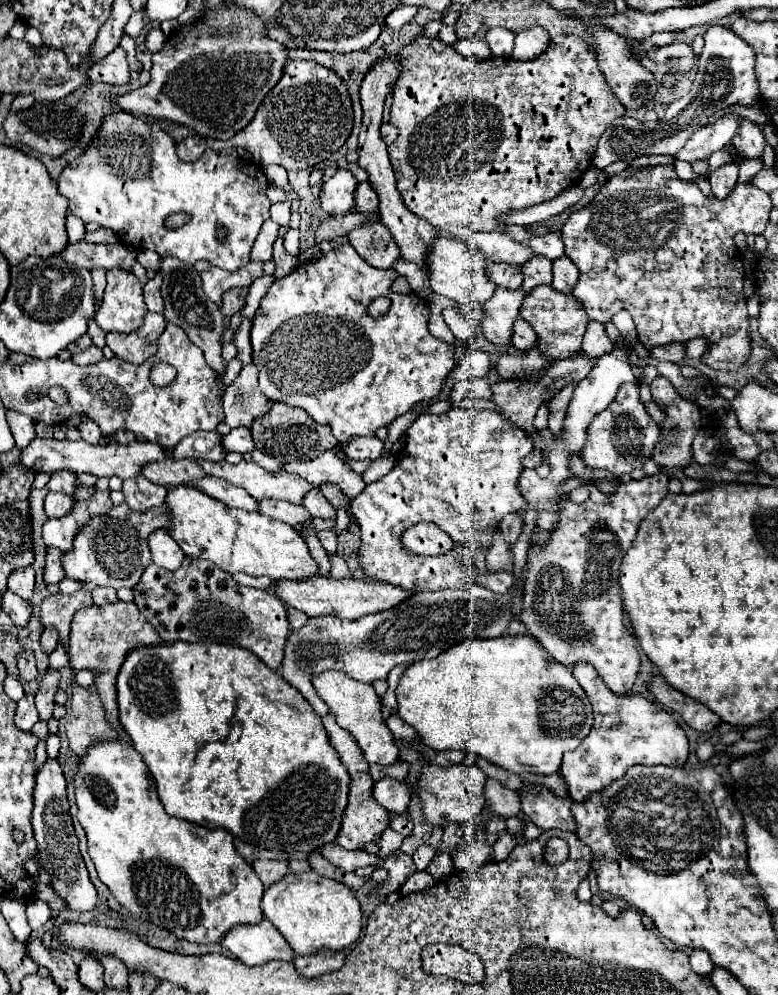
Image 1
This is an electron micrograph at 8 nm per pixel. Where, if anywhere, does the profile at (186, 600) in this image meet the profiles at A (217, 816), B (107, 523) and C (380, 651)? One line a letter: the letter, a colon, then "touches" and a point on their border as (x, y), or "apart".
A: touches (226, 644)
B: touches (141, 575)
C: touches (284, 650)

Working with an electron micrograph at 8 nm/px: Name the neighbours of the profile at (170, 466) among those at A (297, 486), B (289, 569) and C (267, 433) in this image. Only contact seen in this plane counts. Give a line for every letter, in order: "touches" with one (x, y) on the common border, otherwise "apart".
A: touches (201, 467)
B: touches (177, 485)
C: apart

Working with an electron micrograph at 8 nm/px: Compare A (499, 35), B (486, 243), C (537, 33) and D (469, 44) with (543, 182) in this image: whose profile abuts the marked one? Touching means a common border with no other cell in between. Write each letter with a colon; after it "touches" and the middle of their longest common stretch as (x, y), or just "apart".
A: touches (502, 56)
B: touches (489, 231)
C: touches (535, 56)
D: touches (469, 56)

